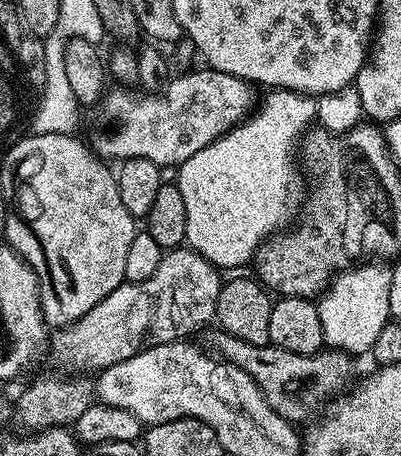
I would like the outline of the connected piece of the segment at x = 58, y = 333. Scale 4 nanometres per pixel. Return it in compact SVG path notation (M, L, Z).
M188 248L162 253L159 268L147 280L122 282L78 322L54 329L51 350L53 346L54 352L61 354L66 371L100 372L152 346L188 339L216 319L222 283L222 271L202 254Z

